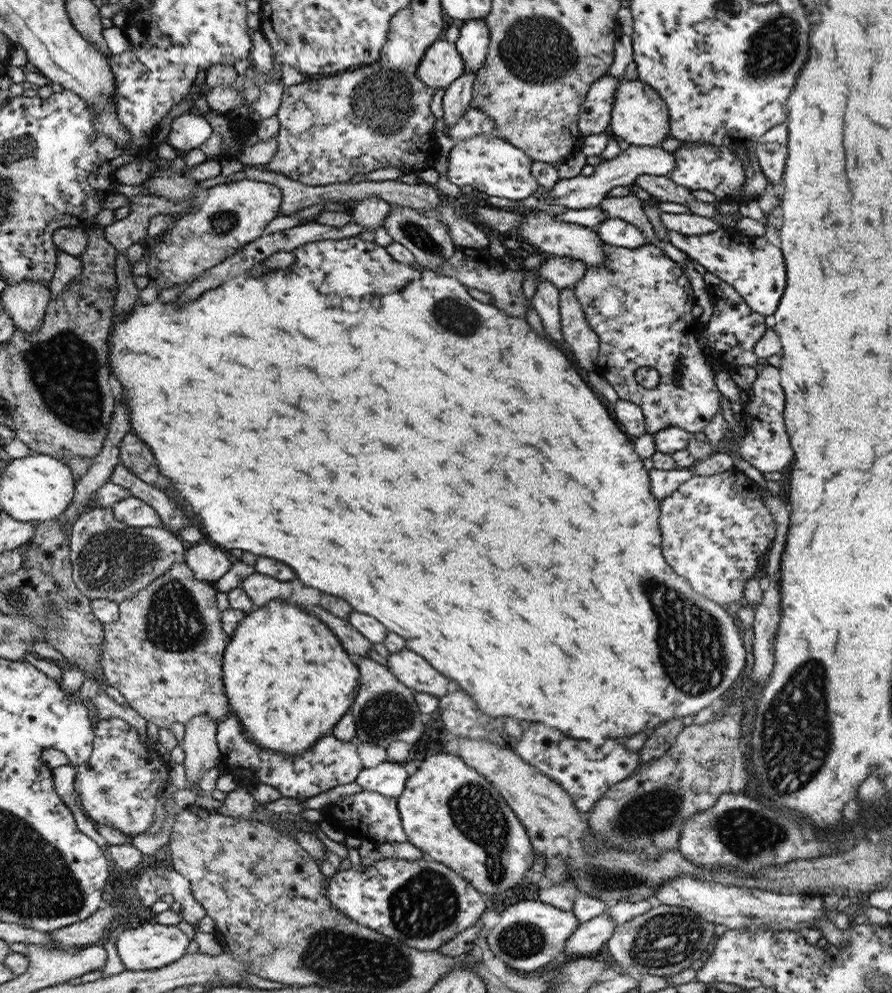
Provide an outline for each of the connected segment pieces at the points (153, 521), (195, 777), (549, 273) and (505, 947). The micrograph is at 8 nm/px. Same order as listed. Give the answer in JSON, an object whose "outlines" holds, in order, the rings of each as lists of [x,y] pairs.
{"outlines":[[[[128,495],[111,506],[120,522],[134,528],[163,526],[155,508],[136,495]]],[[[203,714],[203,716],[190,718],[190,721],[186,722],[184,726],[186,732],[184,732],[184,739],[182,740],[182,750],[185,752],[185,759],[182,764],[185,768],[186,781],[189,783],[188,791],[190,791],[190,783],[199,782],[206,771],[218,766],[222,760],[220,759],[218,727],[211,716]]],[[[547,256],[539,268],[527,273],[533,278],[542,278],[546,282],[552,282],[558,289],[565,289],[576,284],[586,271],[586,264],[580,260],[572,260],[566,256]]],[[[538,900],[519,901],[502,910],[500,922],[489,930],[486,942],[495,962],[502,961],[512,969],[533,974],[564,951],[566,939],[579,924],[580,920],[572,910],[560,910]]]]}

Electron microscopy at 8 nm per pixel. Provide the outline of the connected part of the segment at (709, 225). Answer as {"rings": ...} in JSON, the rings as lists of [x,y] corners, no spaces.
{"rings":[[[661,213],[662,226],[666,230],[685,236],[700,236],[716,232],[722,226],[711,218],[700,217],[696,214],[666,214]]]}

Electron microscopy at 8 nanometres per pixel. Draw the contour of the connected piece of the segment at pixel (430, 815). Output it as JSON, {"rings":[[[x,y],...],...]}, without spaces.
{"rings":[[[446,751],[432,756],[428,754],[416,772],[408,777],[402,795],[396,799],[408,841],[422,849],[429,860],[441,862],[462,875],[482,894],[497,895],[522,883],[526,870],[530,870],[536,859],[526,828],[508,807],[504,797],[484,775],[468,766],[458,754]]]}

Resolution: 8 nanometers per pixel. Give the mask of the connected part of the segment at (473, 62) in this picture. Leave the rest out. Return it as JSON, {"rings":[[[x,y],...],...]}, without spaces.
{"rings":[[[470,18],[459,28],[460,37],[456,40],[456,48],[464,62],[464,74],[472,70],[480,70],[487,55],[490,42],[490,30],[485,18]]]}

